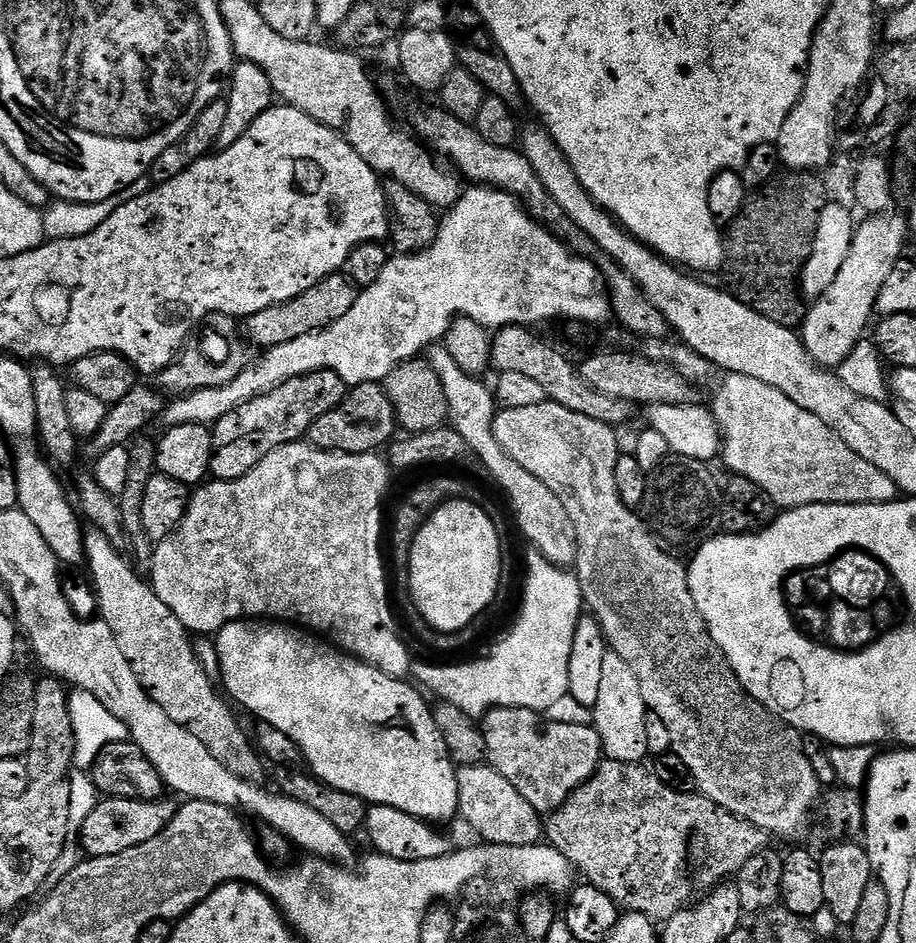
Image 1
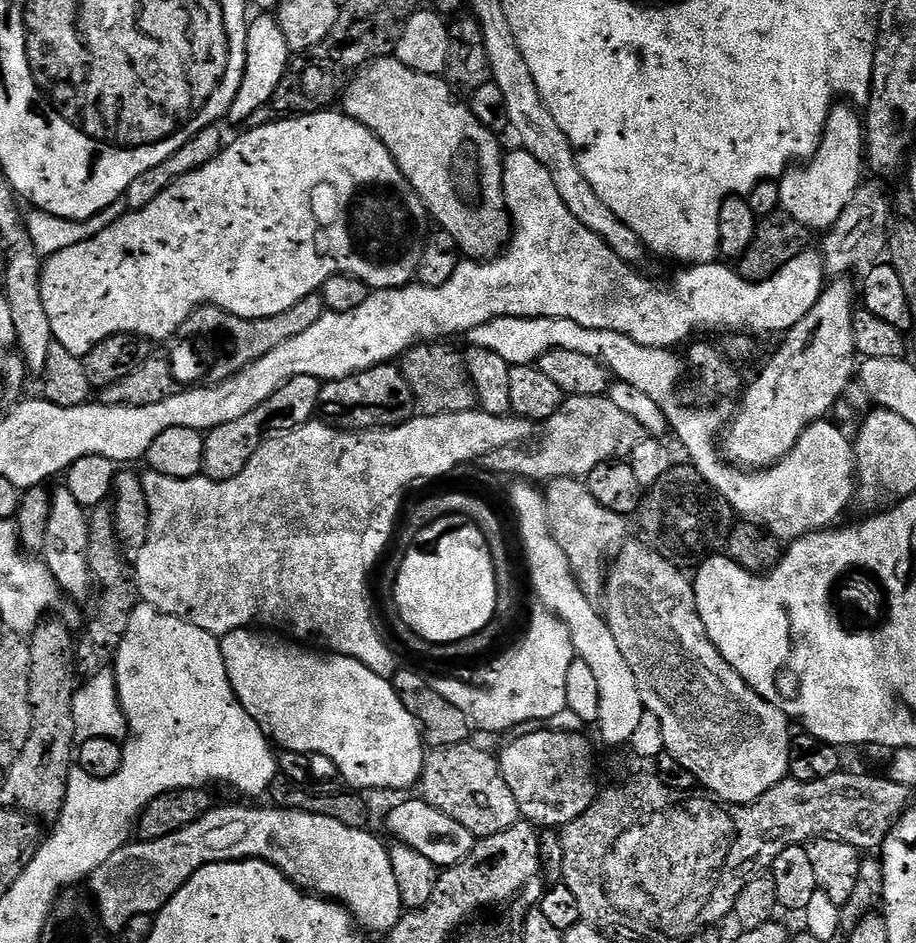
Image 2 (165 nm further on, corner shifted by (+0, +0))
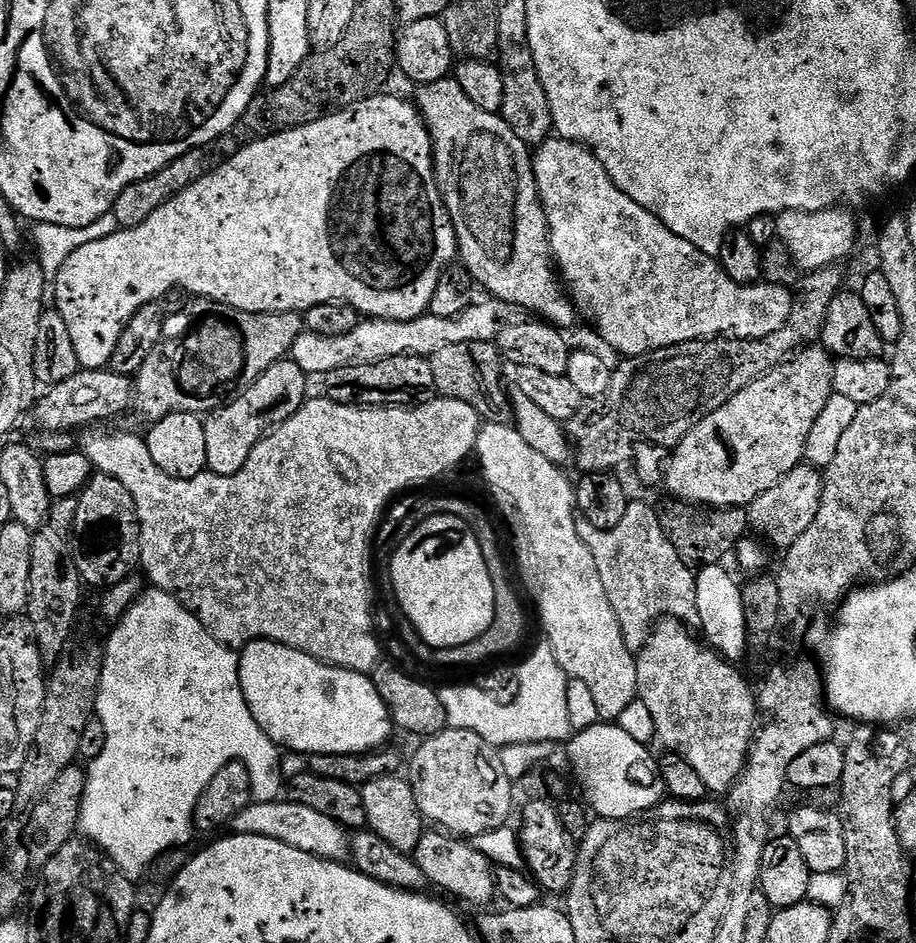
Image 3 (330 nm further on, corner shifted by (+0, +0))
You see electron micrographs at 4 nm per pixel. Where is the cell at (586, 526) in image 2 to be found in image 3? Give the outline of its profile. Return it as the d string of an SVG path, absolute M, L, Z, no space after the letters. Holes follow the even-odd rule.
M629 503L622 522L607 533L606 540L608 544L595 545L595 555L600 557L596 570L631 652L644 647L648 633L661 618L681 622L697 619L696 577L666 538L655 507ZM603 556L609 556L609 560L603 560Z

